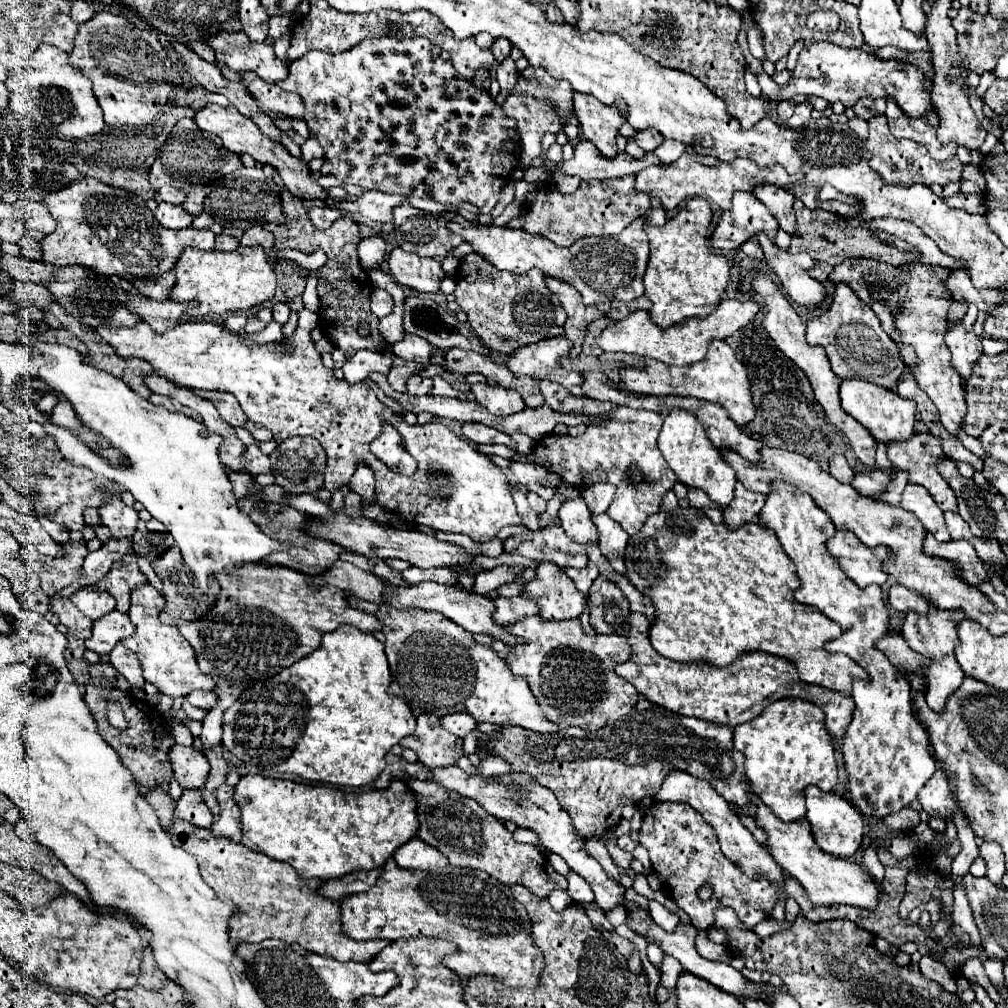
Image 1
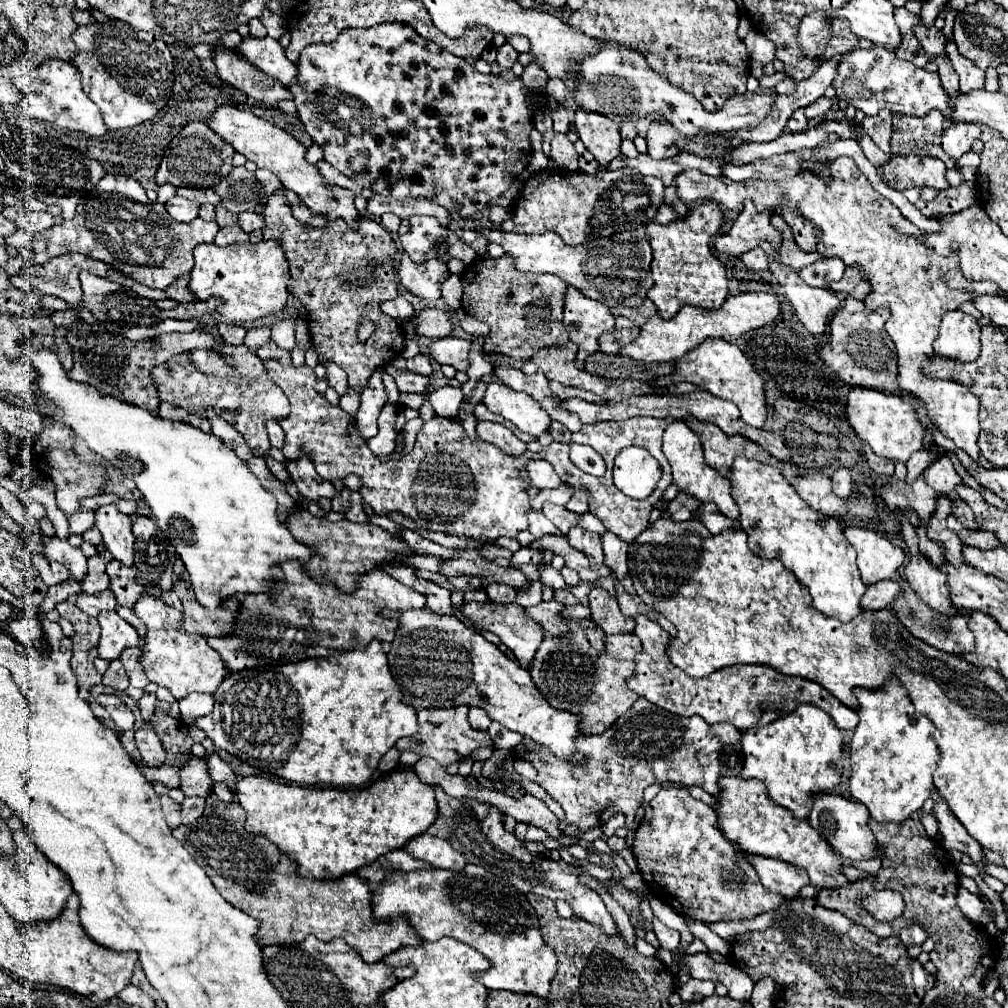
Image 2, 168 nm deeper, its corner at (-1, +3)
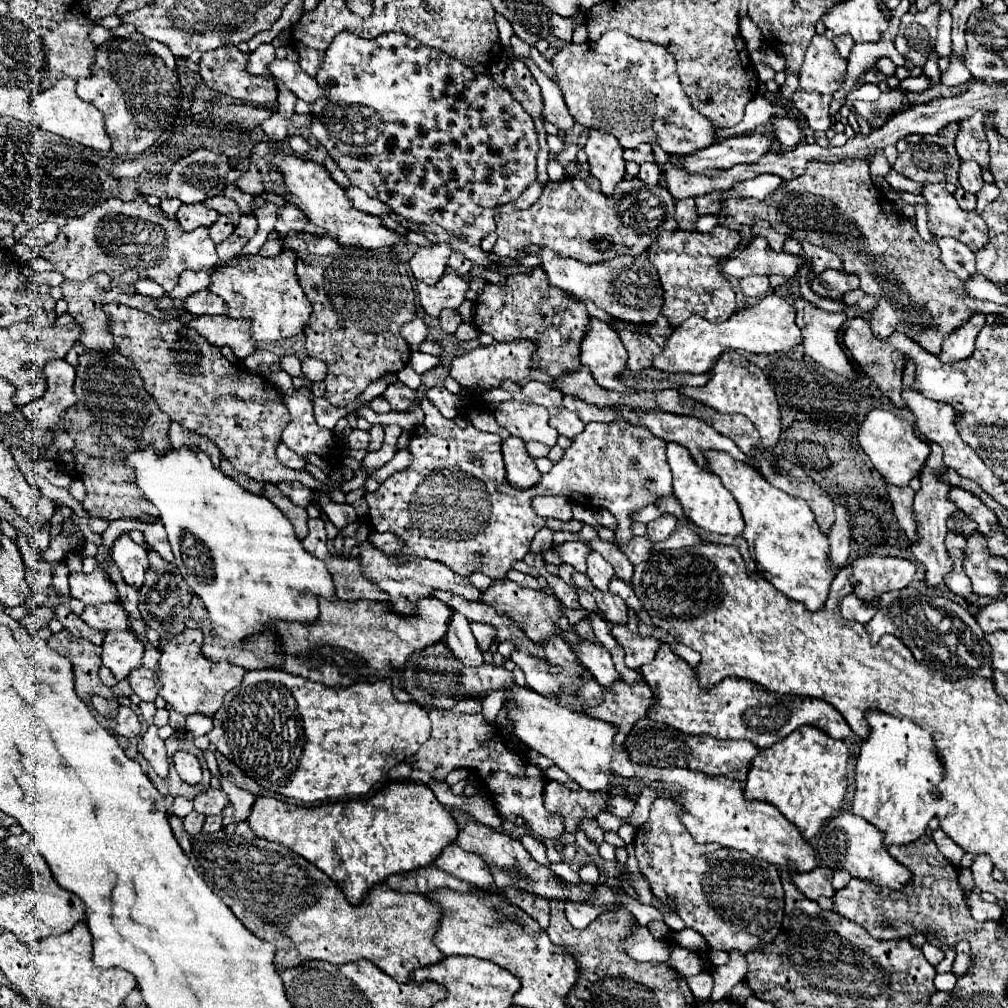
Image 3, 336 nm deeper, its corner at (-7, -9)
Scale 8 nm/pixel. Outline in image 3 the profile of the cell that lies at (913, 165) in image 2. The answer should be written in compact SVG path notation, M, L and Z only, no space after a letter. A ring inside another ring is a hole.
M942 181L924 183L922 197L928 201L928 229L930 229L932 235L936 235L936 237L956 237L958 241L966 243L972 251L978 251L988 243L988 231L986 231L984 219L980 215L974 215L970 211L960 209L954 195L946 191L946 183L942 183Z

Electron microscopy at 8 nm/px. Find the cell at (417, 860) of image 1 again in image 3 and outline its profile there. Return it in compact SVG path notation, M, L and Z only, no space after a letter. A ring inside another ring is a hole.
M448 845L444 847L444 851L436 857L434 867L446 871L452 877L458 877L466 883L472 883L476 887L488 887L492 883L492 875L490 869L486 867L486 863L468 851L462 851L458 845Z

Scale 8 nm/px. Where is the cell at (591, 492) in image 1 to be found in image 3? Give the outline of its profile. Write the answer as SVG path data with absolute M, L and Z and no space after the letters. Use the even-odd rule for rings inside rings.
M534 497L534 511L540 517L554 517L558 521L570 521L572 501L566 497Z

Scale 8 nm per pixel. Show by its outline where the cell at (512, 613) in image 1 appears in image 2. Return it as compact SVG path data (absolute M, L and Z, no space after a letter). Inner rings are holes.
M542 601L536 607L526 609L526 613L532 619L536 619L540 625L544 625L548 635L568 635L568 625L564 621L562 611L564 611L564 607L556 601L550 601L550 603Z

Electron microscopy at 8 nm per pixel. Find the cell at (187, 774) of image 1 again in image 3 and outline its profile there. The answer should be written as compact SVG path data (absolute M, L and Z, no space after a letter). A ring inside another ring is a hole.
M206 789L198 797L194 797L194 811L202 815L220 815L228 805L228 797L222 789Z

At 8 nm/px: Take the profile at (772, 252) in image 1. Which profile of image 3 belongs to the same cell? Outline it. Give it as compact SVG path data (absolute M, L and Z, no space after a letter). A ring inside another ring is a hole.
M798 297L794 301L796 325L802 331L804 351L826 369L836 371L844 377L852 377L854 369L842 347L838 345L838 331L846 321L844 313L824 311L810 301Z

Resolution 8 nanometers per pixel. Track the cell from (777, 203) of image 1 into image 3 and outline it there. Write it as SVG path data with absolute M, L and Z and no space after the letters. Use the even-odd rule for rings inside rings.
M812 247L812 251L806 251L806 257L814 273L822 273L824 269L842 269L840 259L832 251L822 249L822 247Z

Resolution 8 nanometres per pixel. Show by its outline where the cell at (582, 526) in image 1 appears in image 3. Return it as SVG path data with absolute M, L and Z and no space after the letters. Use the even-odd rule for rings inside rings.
M590 551L590 553L588 553L586 563L588 563L586 575L588 575L590 581L594 583L594 587L598 587L600 591L608 591L608 581L610 581L612 575L614 575L612 565L610 565L600 553L596 553L596 551Z

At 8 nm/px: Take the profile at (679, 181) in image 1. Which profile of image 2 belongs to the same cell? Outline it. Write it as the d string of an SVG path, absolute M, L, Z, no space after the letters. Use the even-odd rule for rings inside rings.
M838 157L838 159L830 161L828 167L830 167L830 179L828 181L818 177L814 171L804 171L804 173L794 175L794 177L784 179L784 181L750 179L750 181L742 181L742 183L734 183L728 177L710 177L710 175L704 175L700 171L684 171L676 177L676 187L678 187L678 197L684 203L692 203L692 201L700 201L700 199L702 201L714 201L718 205L722 203L726 209L730 209L734 213L740 213L742 207L744 207L744 201L750 199L756 205L758 211L772 211L772 215L776 215L782 205L788 205L790 209L800 211L800 215L804 219L814 221L822 229L820 253L824 257L840 257L846 265L858 265L860 271L862 271L862 277L870 283L872 289L870 289L868 297L864 299L867 309L874 311L878 305L882 305L882 307L888 307L892 311L892 315L886 321L884 329L896 345L898 385L900 385L900 389L906 391L906 393L912 393L918 399L922 399L926 403L928 417L940 429L940 433L944 433L948 439L952 439L956 443L958 449L966 451L974 461L978 461L978 457L980 457L980 449L978 449L978 443L976 443L978 431L980 431L978 397L974 397L968 391L968 387L964 387L960 383L940 381L940 379L926 379L922 375L922 361L926 361L934 353L932 343L938 335L940 319L946 311L958 309L964 301L974 301L980 295L1000 295L1000 289L992 281L968 281L962 275L960 267L958 267L958 257L956 255L940 257L940 255L928 251L924 247L922 231L918 231L908 219L904 219L902 213L898 211L898 207L894 207L886 197L882 197L870 185L870 181L864 177L864 173L856 167L856 163L850 157Z

